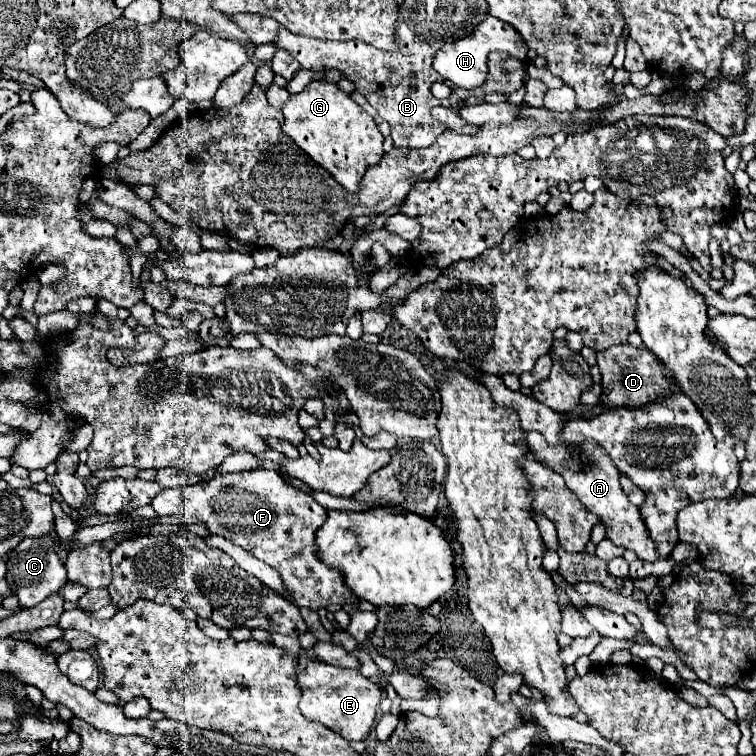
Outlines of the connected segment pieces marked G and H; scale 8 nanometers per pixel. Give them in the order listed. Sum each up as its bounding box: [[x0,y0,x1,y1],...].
[[282,79,384,193],[434,15,528,89]]

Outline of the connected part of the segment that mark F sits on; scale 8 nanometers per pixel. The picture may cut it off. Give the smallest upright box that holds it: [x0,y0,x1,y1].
[152,469,360,611]

